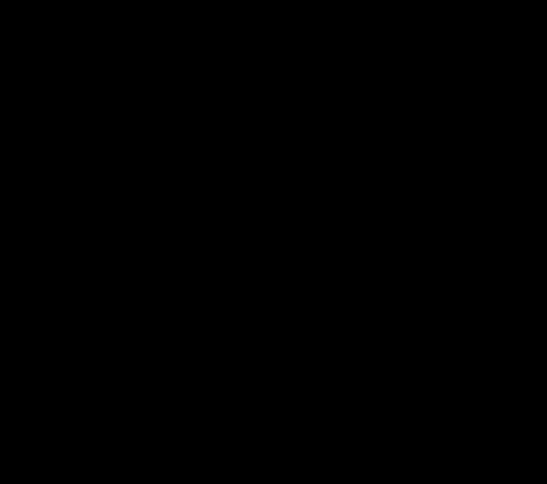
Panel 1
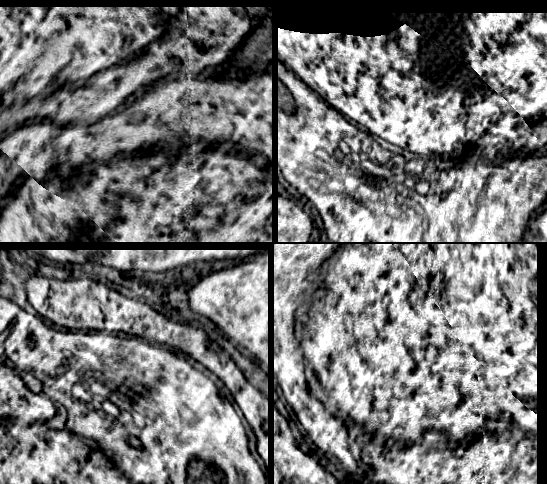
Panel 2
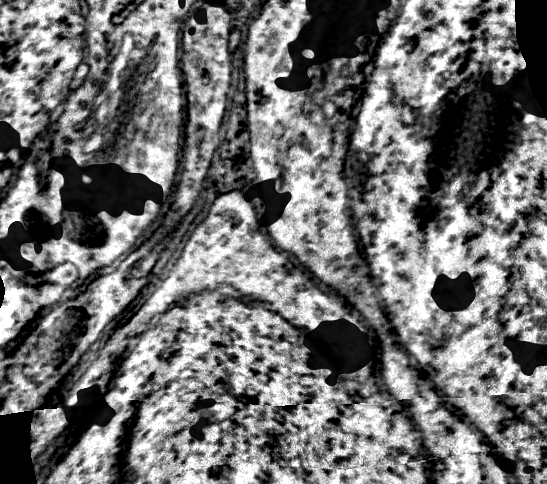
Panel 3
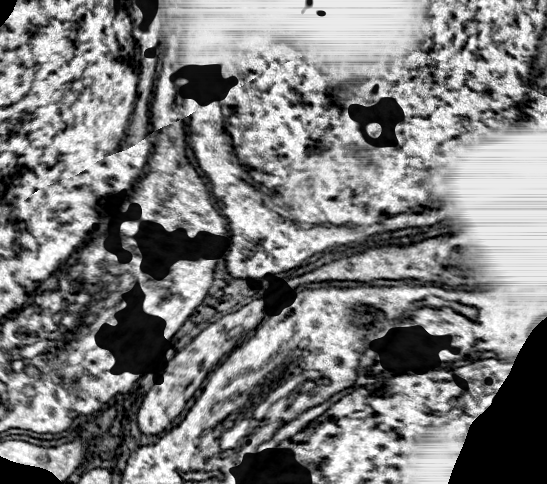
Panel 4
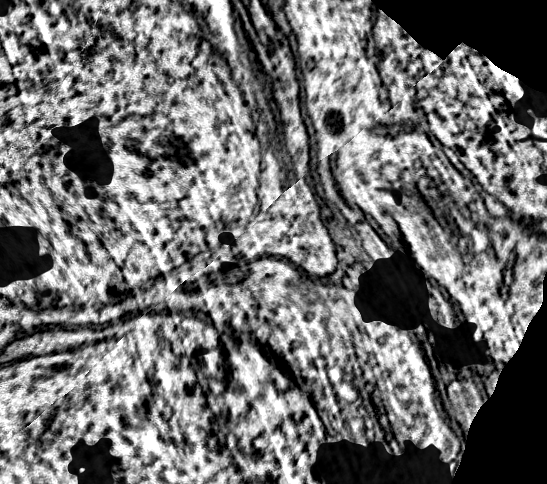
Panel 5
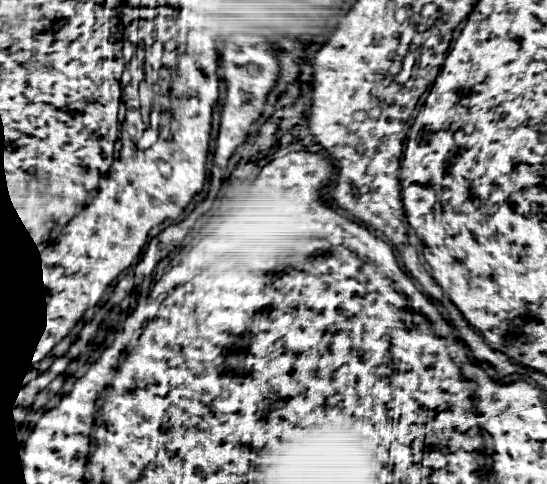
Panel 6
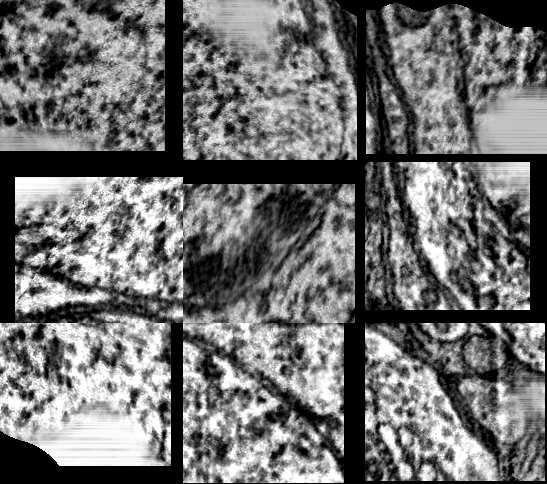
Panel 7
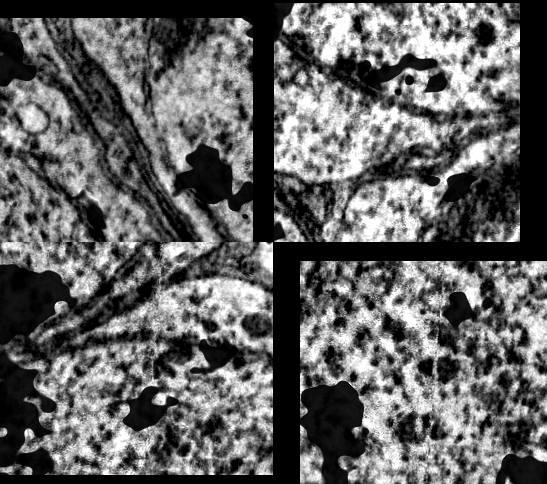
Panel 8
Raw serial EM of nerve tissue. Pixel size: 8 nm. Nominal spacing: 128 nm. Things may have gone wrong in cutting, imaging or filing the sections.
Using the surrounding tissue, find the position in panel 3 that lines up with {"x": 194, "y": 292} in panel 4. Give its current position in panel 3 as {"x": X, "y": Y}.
{"x": 259, "y": 134}

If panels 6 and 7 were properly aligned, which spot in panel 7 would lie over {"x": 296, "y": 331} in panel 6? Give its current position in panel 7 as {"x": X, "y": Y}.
{"x": 217, "y": 142}

